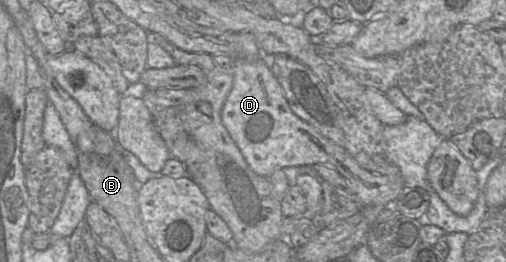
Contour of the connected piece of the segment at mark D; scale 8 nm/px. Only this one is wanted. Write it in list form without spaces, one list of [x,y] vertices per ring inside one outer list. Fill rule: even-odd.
[[[248,32],[233,33],[233,43],[238,45],[242,56],[233,60],[233,83],[221,111],[221,120],[250,168],[257,175],[269,177],[277,168],[325,164],[334,168],[346,179],[361,207],[391,207],[404,187],[402,176],[372,174],[362,168],[344,147],[336,145],[315,127],[299,118],[291,110],[280,83],[264,61],[264,55],[260,51],[253,34]]]

